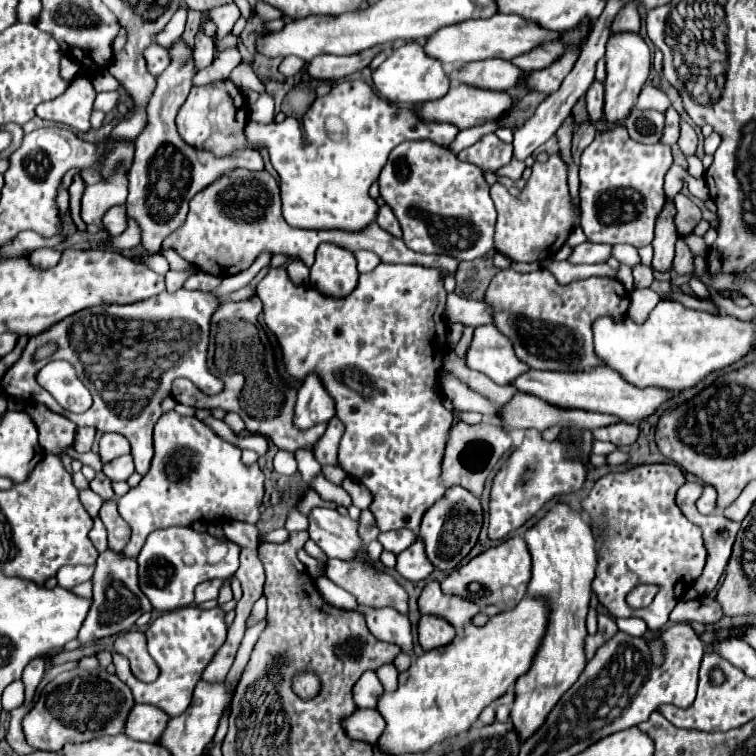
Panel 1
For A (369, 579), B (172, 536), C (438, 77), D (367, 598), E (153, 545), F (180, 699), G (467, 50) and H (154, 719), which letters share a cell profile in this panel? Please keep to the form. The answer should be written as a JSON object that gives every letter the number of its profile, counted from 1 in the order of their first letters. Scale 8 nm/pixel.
{"A":1,"B":2,"C":3,"D":1,"E":2,"F":4,"G":5,"H":6}

